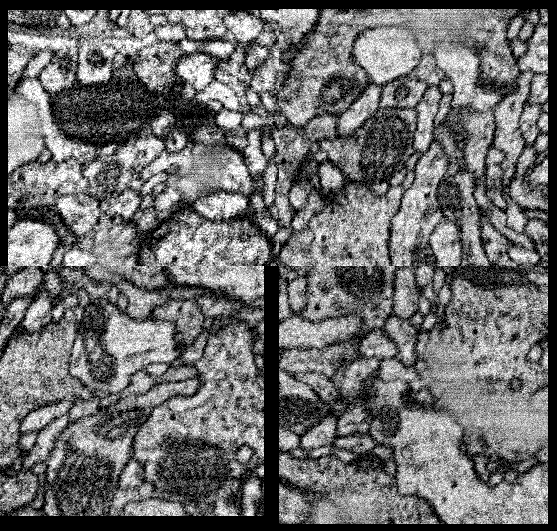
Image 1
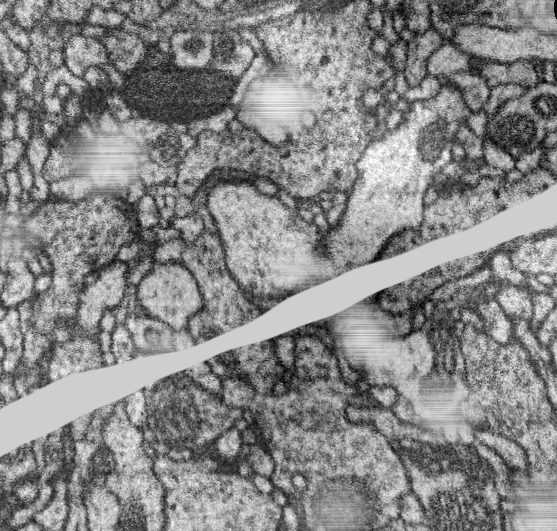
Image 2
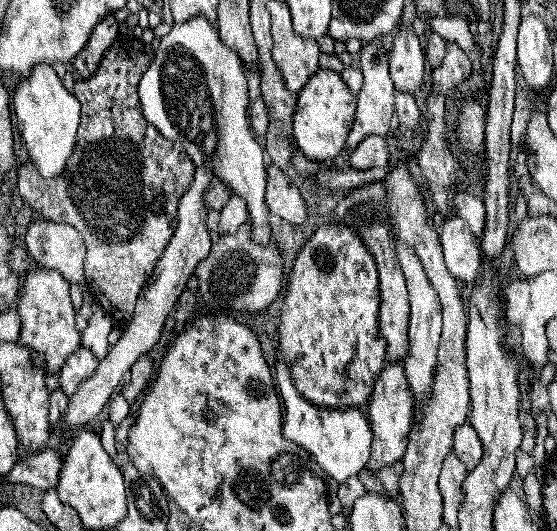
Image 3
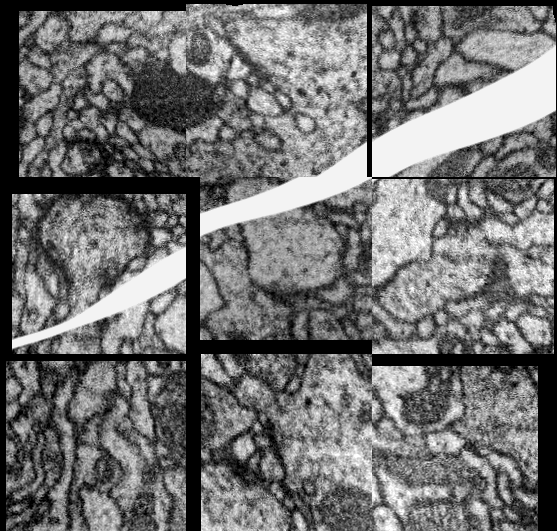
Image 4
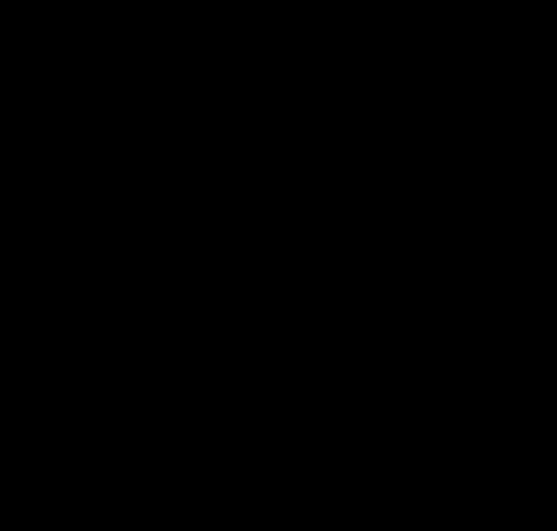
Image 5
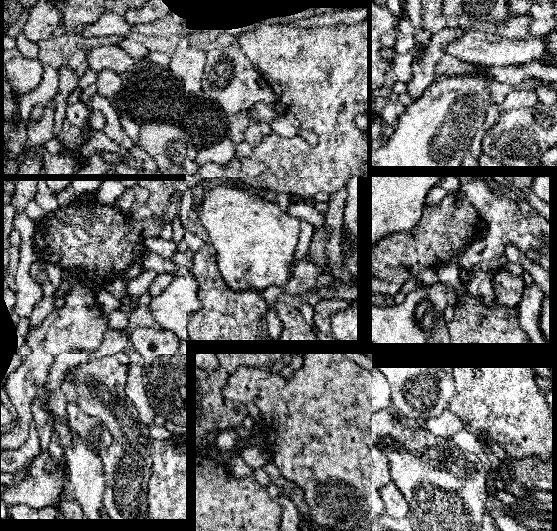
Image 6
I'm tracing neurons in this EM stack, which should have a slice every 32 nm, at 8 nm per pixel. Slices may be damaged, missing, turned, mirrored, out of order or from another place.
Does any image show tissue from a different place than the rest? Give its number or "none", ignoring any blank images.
3

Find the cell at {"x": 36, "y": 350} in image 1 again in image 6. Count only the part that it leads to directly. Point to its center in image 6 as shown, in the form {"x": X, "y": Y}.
{"x": 498, "y": 401}

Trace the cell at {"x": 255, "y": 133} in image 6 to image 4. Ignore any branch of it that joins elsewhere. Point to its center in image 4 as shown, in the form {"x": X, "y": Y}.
{"x": 241, "y": 122}

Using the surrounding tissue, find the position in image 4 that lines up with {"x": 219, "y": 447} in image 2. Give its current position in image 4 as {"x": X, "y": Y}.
{"x": 236, "y": 449}

